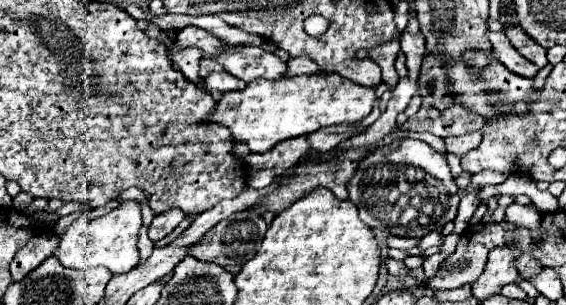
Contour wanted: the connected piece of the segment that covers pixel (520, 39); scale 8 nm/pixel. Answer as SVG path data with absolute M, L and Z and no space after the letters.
M511 26L505 34L507 34L507 38L511 40L511 44L517 48L517 52L521 56L525 56L537 68L547 66L547 56L545 56L547 50L543 46L539 46L535 40L531 40L527 34L523 34L523 28L521 26Z

